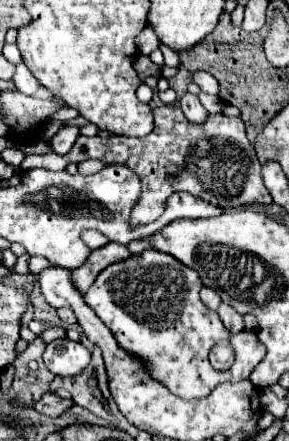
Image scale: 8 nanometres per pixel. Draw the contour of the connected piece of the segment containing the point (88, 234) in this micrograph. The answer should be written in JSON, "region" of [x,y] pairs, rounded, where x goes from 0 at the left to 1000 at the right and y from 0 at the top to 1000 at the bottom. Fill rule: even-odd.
{"region":[[[332,522],[287,524],[280,540],[315,567],[339,565],[343,560],[353,560],[377,549],[363,533]]]}

